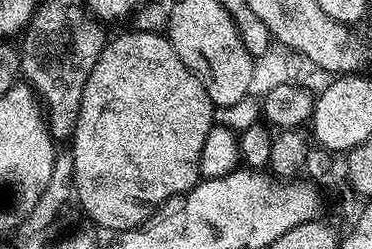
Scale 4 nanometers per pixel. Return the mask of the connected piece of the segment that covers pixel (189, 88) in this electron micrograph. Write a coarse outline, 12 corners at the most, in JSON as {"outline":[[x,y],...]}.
{"outline":[[169,38],[100,53],[72,136],[76,203],[141,228],[200,181],[216,123]]}

